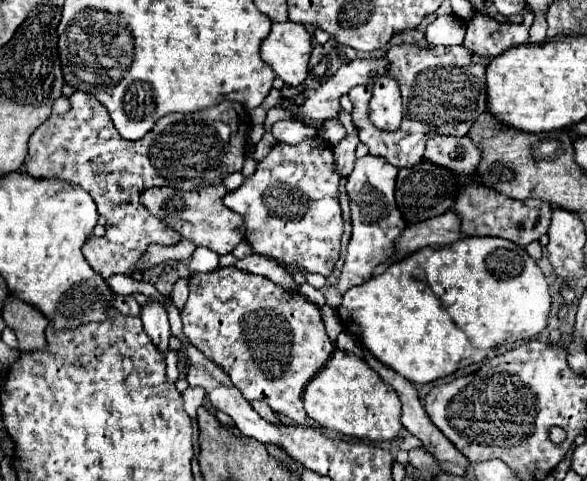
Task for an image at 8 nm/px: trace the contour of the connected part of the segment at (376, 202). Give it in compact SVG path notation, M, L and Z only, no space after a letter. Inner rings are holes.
M363 156L355 162L353 172L347 178L347 194L351 198L351 220L353 220L353 236L347 246L345 266L339 278L339 292L347 292L353 286L359 286L371 278L375 266L383 264L389 254L393 254L395 238L405 230L405 222L395 204L395 178L397 168L385 162L385 158Z

